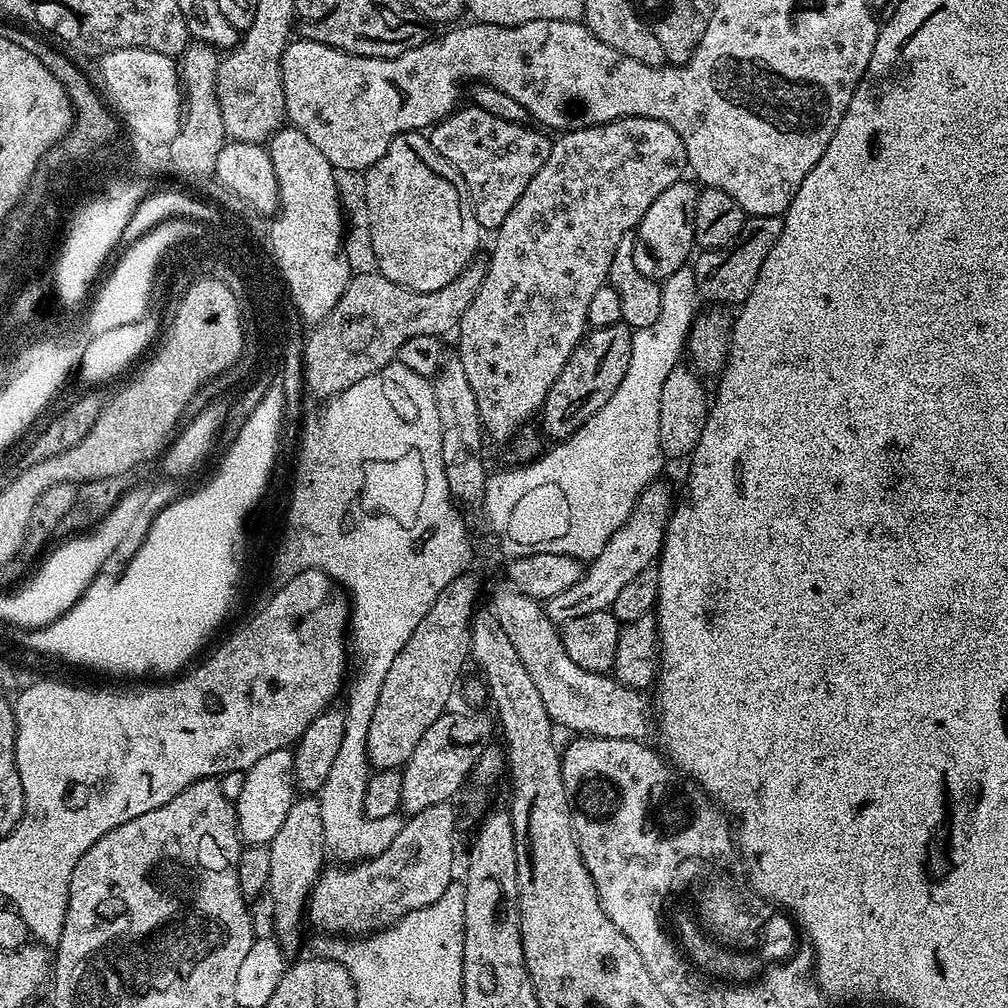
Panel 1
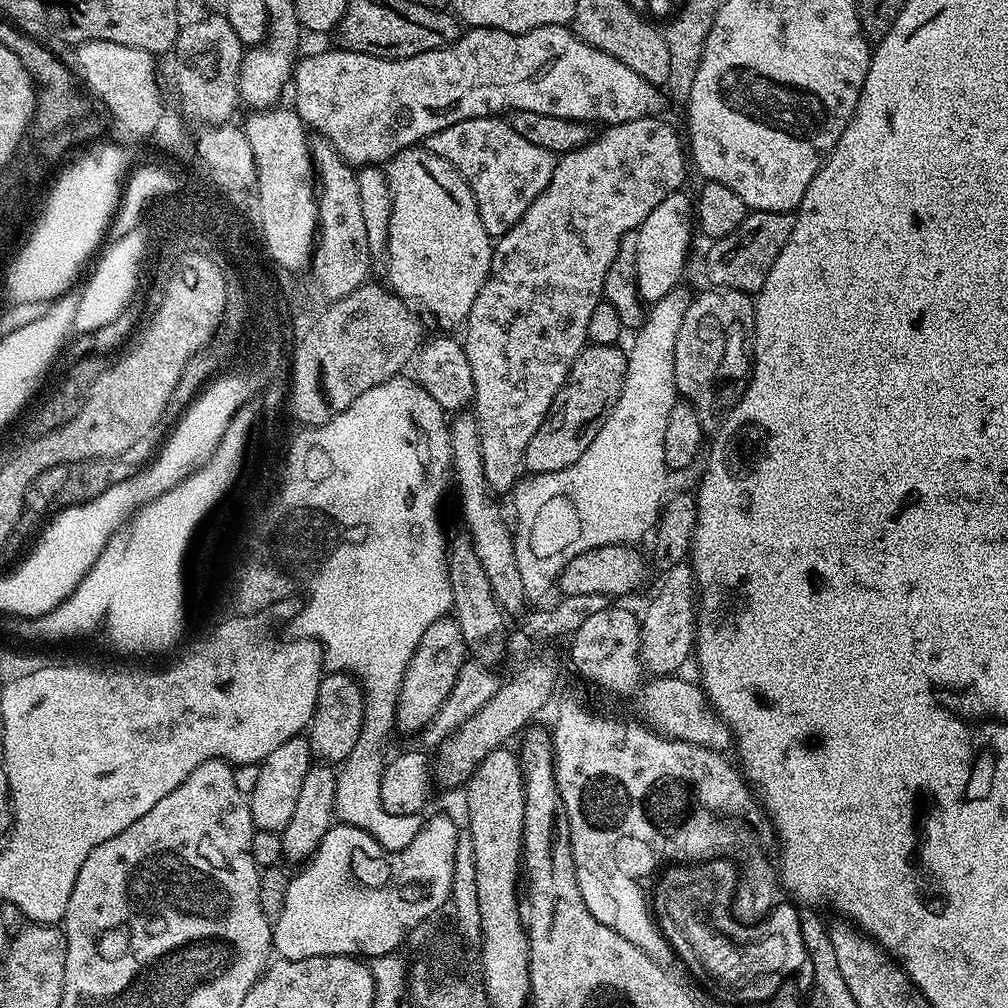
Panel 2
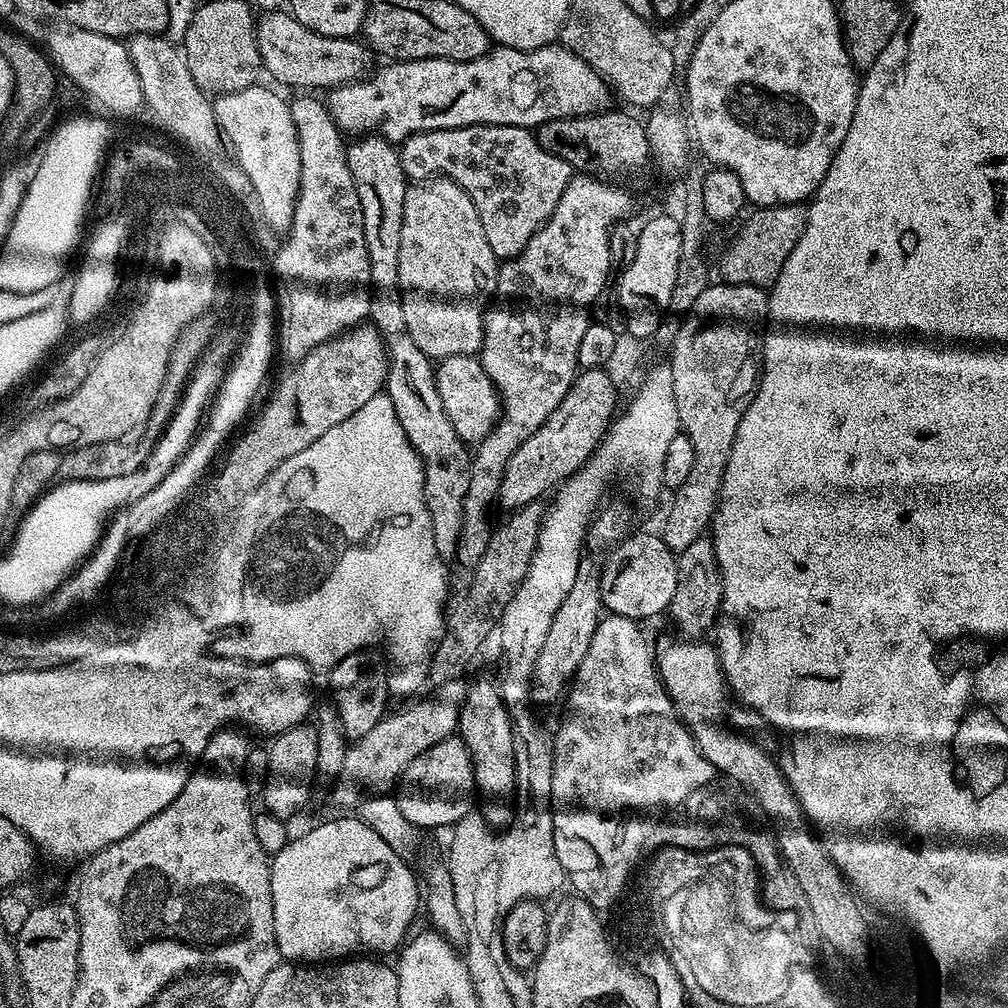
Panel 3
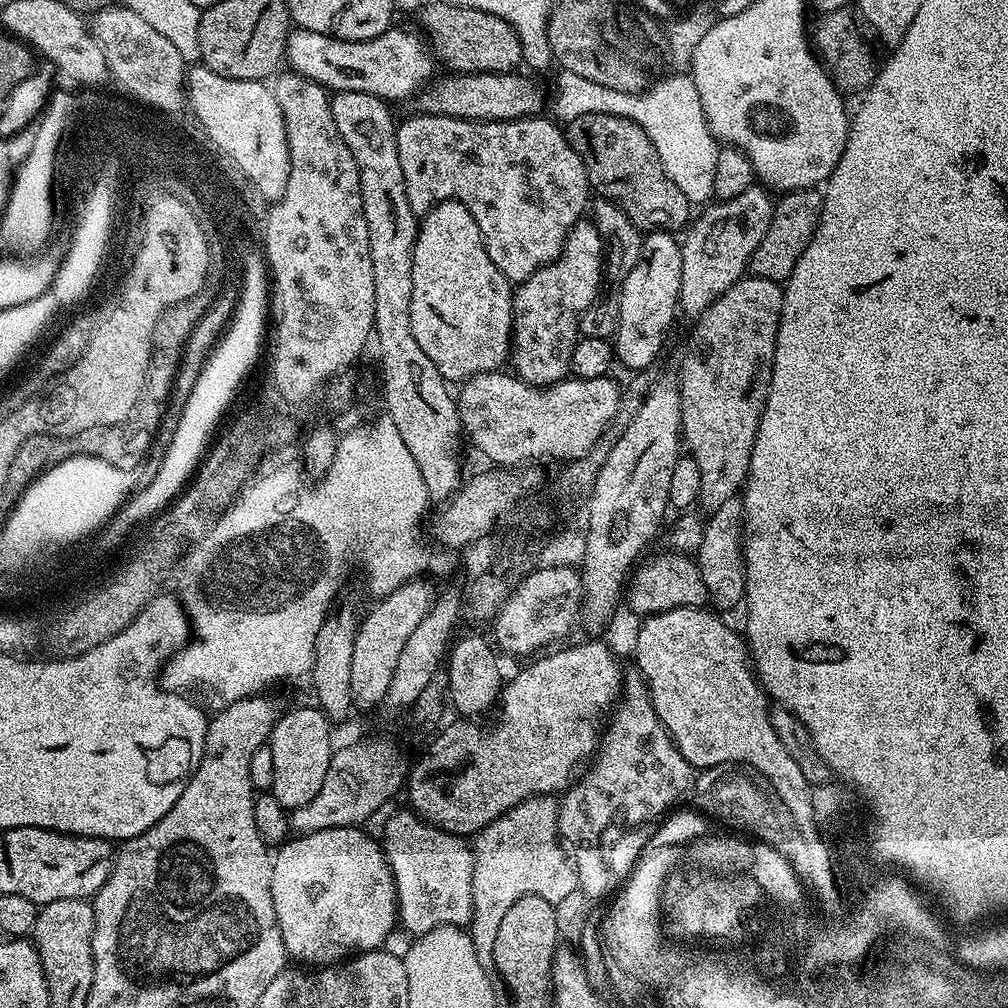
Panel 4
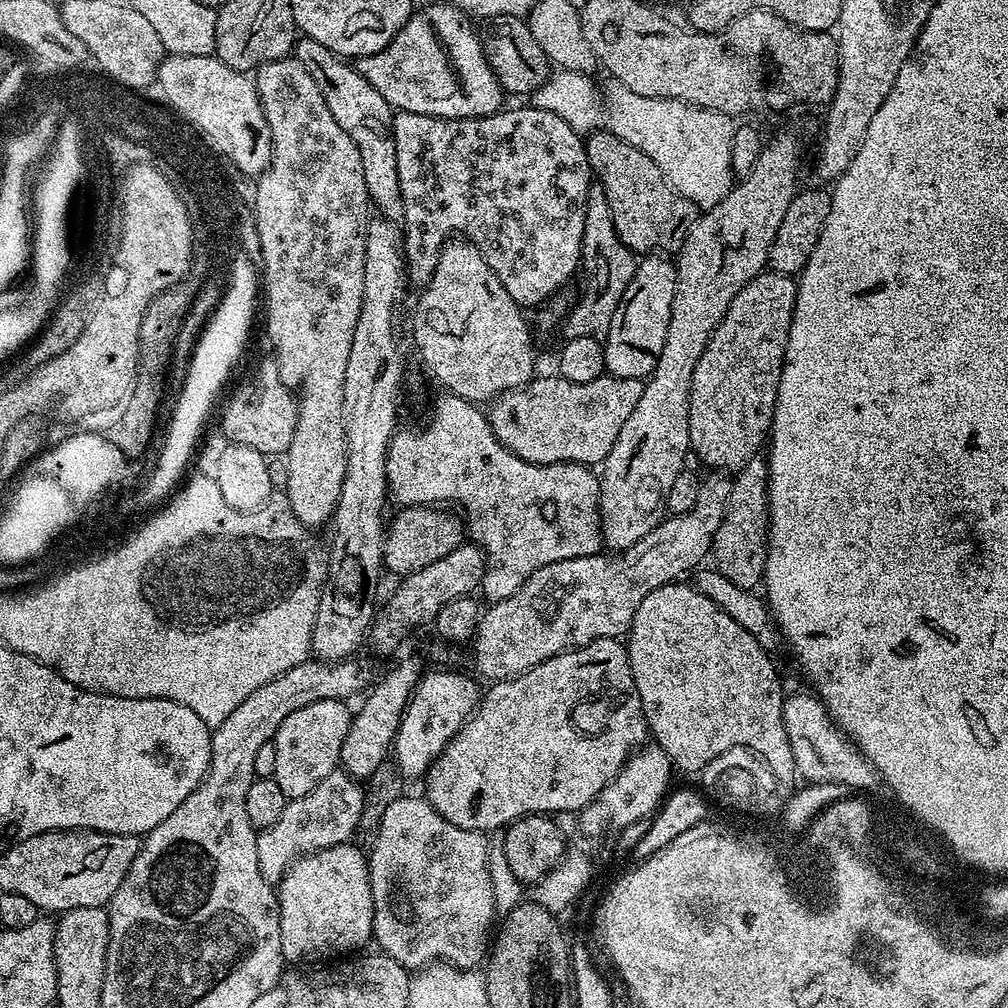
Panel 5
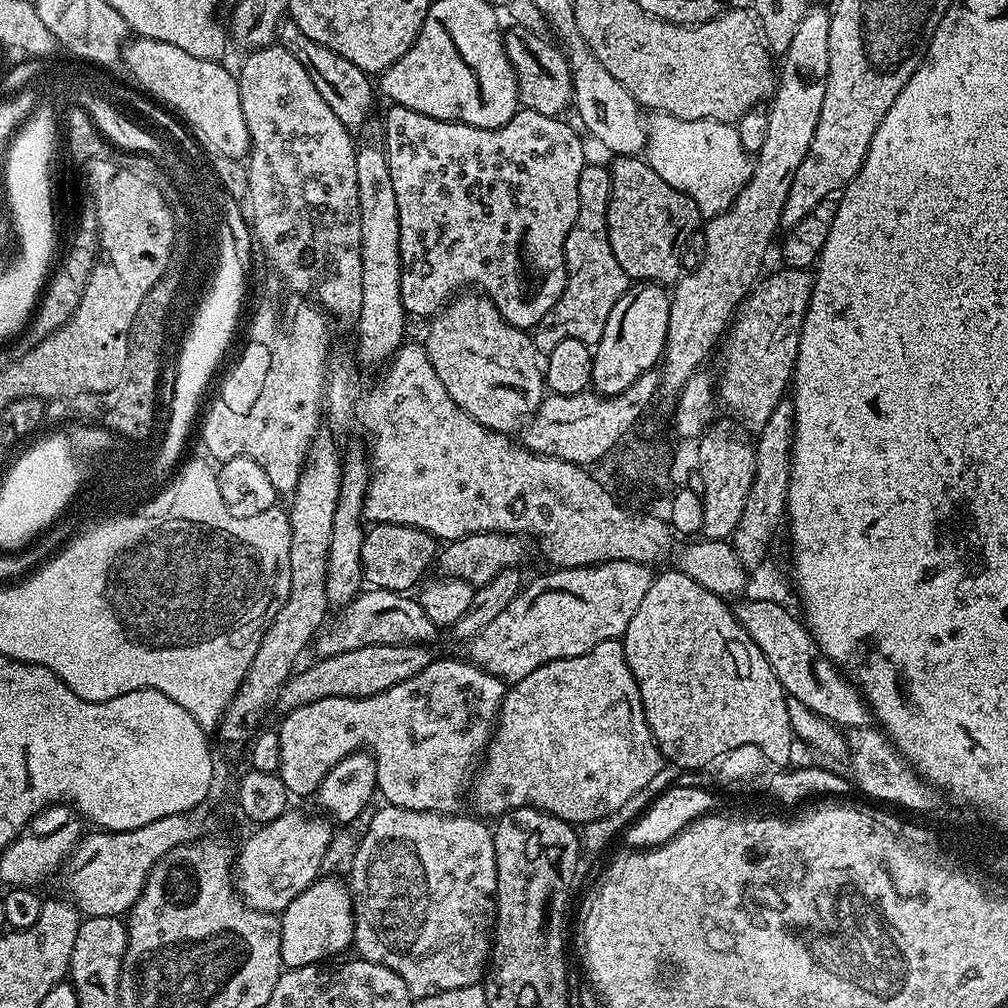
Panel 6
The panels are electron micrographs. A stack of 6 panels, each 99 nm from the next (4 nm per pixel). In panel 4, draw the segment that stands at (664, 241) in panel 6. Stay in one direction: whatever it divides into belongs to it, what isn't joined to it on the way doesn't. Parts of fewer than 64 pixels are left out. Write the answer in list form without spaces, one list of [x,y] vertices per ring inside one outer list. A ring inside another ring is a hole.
[[[582,114],[582,118],[567,121],[566,135],[574,154],[578,154],[582,166],[586,166],[589,189],[597,197],[617,204],[637,228],[677,230],[689,223],[688,200],[682,190],[670,182],[658,158],[658,150],[654,150],[654,142],[646,138],[642,126],[614,114]]]

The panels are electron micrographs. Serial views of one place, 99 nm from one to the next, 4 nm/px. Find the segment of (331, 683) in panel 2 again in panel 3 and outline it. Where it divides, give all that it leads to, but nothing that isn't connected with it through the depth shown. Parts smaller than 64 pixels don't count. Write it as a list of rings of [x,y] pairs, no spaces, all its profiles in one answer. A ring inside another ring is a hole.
[[[376,650],[350,654],[342,658],[342,662],[335,664],[327,673],[328,680],[332,683],[330,700],[338,710],[342,730],[349,741],[362,738],[362,734],[370,734],[370,730],[374,730],[374,726],[378,726],[378,722],[384,719],[389,711],[389,669],[386,667],[385,657],[381,653],[380,657],[378,653],[372,651]]]

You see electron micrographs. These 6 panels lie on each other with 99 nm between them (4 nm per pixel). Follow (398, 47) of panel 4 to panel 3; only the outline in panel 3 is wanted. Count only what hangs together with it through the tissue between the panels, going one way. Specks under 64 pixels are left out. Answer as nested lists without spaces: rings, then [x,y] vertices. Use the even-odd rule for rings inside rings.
[[[291,11],[259,13],[256,22],[256,42],[260,51],[260,63],[263,71],[269,72],[276,80],[289,84],[296,90],[316,90],[324,88],[331,90],[339,84],[350,84],[353,80],[361,79],[368,68],[368,63],[374,60],[373,53],[359,39],[347,36],[323,36],[298,22],[292,17]]]

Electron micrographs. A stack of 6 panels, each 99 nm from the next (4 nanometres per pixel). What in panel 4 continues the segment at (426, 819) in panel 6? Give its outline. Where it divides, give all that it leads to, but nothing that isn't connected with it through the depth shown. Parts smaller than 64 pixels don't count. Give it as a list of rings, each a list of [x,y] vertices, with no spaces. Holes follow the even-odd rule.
[[[396,810],[384,827],[382,847],[396,888],[400,928],[418,937],[443,924],[471,925],[473,849],[467,839],[437,828],[411,810]]]

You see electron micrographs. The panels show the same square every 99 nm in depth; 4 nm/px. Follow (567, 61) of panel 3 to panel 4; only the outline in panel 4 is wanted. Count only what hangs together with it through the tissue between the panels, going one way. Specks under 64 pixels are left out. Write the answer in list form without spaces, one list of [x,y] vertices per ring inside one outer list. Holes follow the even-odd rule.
[[[519,71],[448,74],[443,81],[437,79],[428,89],[419,93],[419,111],[429,116],[457,116],[463,120],[517,120],[523,116],[543,113],[546,108],[546,88],[544,92],[543,86],[534,77],[520,75]]]

